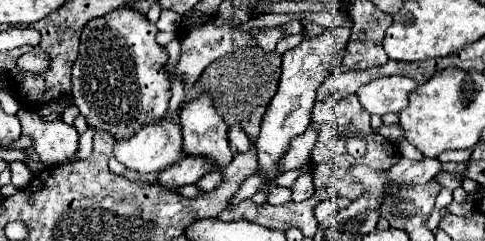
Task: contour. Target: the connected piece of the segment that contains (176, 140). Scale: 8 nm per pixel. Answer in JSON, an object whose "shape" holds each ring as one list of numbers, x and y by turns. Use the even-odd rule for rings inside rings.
{"shape":[[164,118,154,124,144,124,138,134,134,134,130,140,118,140,114,144,114,158,122,162,128,170,138,172,162,172,164,168,176,164,182,160,182,136,180,126,172,122,172,118]]}

